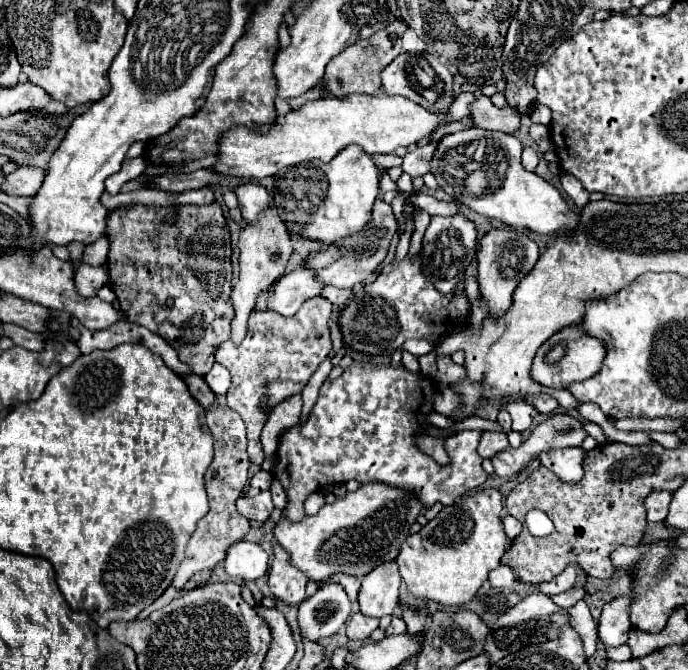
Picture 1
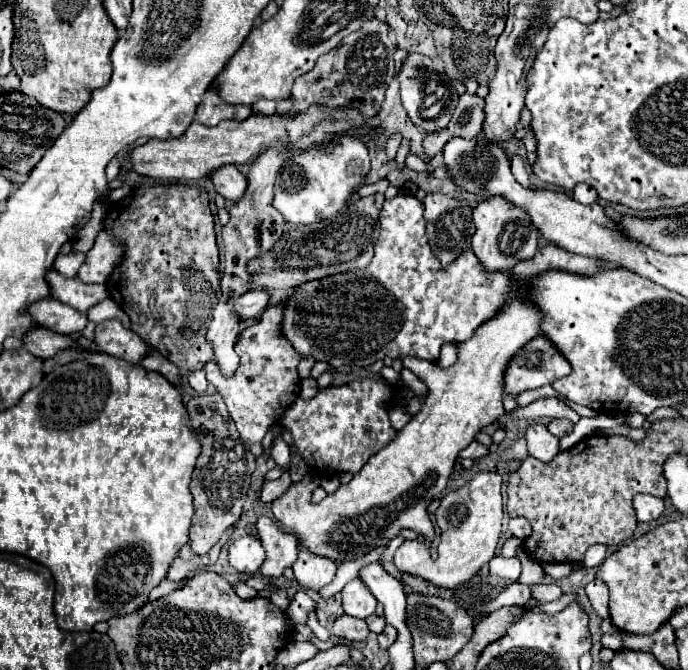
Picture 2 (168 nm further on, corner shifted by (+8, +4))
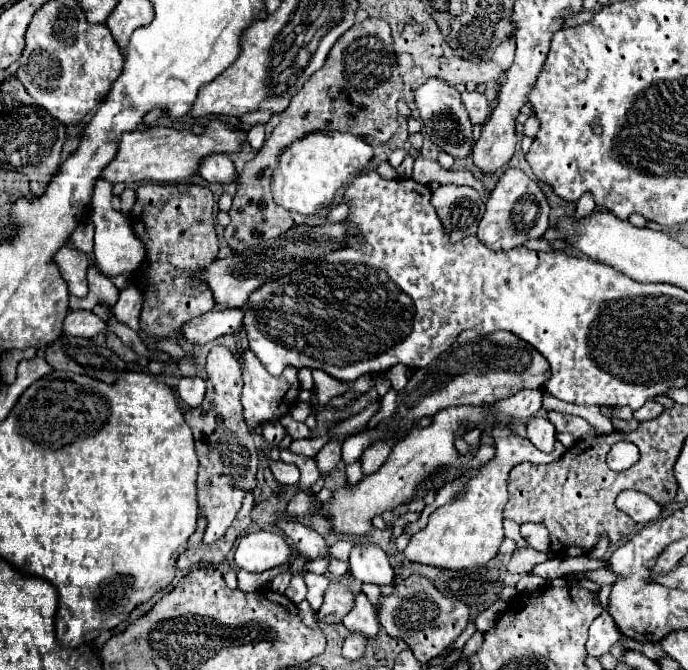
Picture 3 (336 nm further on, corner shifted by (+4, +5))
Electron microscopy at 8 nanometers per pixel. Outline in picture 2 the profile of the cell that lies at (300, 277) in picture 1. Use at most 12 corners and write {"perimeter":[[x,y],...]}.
{"perimeter":[[247,290],[235,302],[239,320],[255,318],[267,306],[267,290]]}

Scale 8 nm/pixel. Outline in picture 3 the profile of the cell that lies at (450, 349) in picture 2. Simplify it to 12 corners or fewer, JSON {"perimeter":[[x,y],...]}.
{"perimeter":[[463,331],[397,395],[403,435],[451,405],[543,389],[551,367],[509,331]]}

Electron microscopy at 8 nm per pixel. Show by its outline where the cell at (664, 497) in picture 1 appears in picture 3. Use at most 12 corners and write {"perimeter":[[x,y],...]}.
{"perimeter":[[621,491],[615,505],[635,523],[661,515],[641,491]]}

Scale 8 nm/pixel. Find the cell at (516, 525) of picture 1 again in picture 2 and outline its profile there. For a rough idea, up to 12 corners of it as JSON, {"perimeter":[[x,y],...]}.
{"perimeter":[[511,518],[509,530],[519,540],[531,536],[531,524],[525,518]]}

